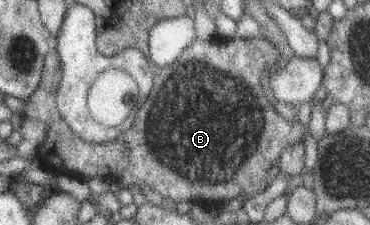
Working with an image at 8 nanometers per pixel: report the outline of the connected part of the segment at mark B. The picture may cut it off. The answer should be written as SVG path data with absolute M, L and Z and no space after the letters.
M217 35L207 39L194 38L191 44L176 57L176 60L172 62L171 65L165 67L153 67L155 78L152 83L151 92L148 93L146 100L138 107L132 124L127 129L120 131L115 139L106 143L97 144L84 142L84 140L80 140L78 137L74 136L74 133L68 128L68 125L61 119L61 115L57 113L57 110L55 109L56 85L52 82L52 80L54 80L52 76L54 76L56 70L56 60L54 54L51 54L46 56L43 60L40 82L35 88L35 92L24 100L23 106L20 110L22 111L24 118L27 117L32 120L39 120L45 124L46 134L44 134L44 139L42 139L38 148L37 156L47 166L58 166L61 169L78 173L82 175L83 179L102 177L107 181L122 181L124 186L127 186L127 189L129 190L132 188L138 189L137 186L139 185L143 187L148 186L150 191L156 193L156 195L162 200L173 200L176 203L190 201L205 205L217 205L220 202L234 199L236 197L239 198L262 193L265 190L267 171L270 169L270 166L277 161L279 155L284 151L284 148L288 148L288 146L292 146L292 144L296 144L296 142L300 142L304 139L306 128L302 127L297 119L288 122L281 115L278 115L272 107L271 98L264 91L264 68L270 65L280 65L280 63L281 56L275 49L275 46L264 39L241 39L235 37L225 40Z

